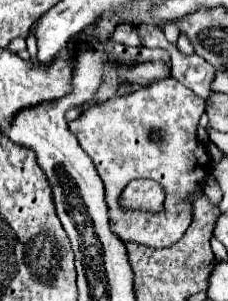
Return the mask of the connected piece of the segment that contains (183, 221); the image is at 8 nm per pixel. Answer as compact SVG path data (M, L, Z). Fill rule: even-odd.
M170 77L126 97L112 97L68 123L102 175L110 225L123 241L160 248L160 243L168 247L184 235L192 219L192 195L202 189L206 163L210 163L206 147L196 139L198 119L204 109L206 101L202 97ZM132 179L154 179L164 187L166 201L160 213L120 208L118 199Z

